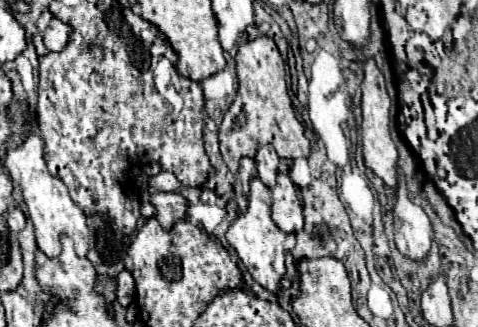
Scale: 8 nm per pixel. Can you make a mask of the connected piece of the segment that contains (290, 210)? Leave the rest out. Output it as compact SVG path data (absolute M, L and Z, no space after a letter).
M279 174L277 186L273 188L273 222L285 234L295 234L303 228L303 206L299 190L287 174Z

